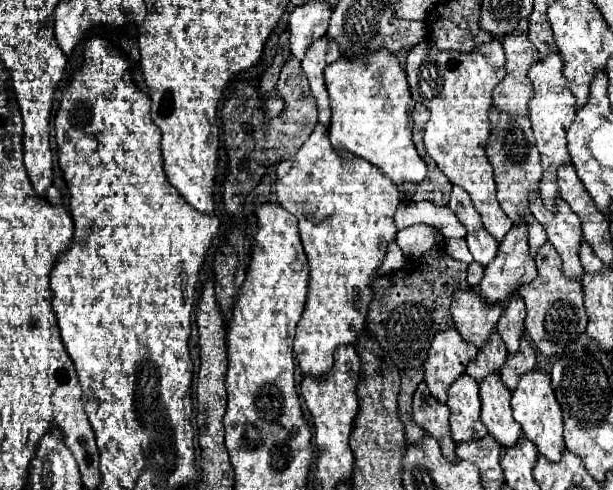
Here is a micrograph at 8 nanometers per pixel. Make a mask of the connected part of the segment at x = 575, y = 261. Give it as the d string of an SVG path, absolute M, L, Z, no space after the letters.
M539 196L531 198L531 212L543 224L549 242L555 246L559 256L563 258L563 274L569 280L581 280L585 270L579 260L579 248L583 242L579 216L557 196L557 210L551 212L545 208Z

